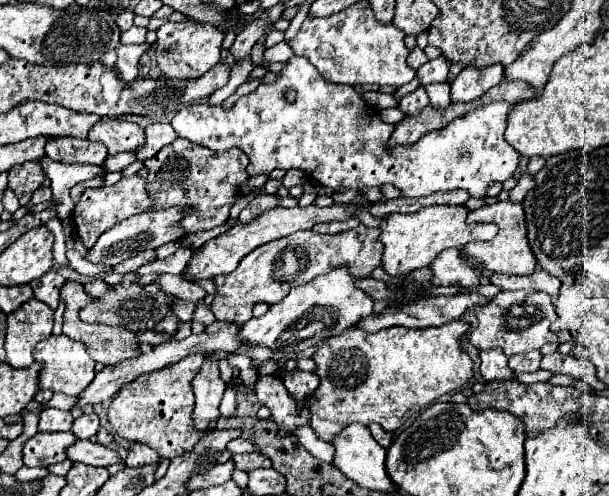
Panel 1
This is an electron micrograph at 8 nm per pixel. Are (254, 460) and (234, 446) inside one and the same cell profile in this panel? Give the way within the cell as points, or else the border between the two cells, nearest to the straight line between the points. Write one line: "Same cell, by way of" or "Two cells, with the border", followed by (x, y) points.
Two cells, with the border (232, 456), (238, 454), (252, 453), (256, 450)

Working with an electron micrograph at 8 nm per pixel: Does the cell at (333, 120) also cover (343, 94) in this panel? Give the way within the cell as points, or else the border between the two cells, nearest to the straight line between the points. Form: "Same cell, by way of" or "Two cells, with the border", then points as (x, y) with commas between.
Same cell, by way of (331, 109)

